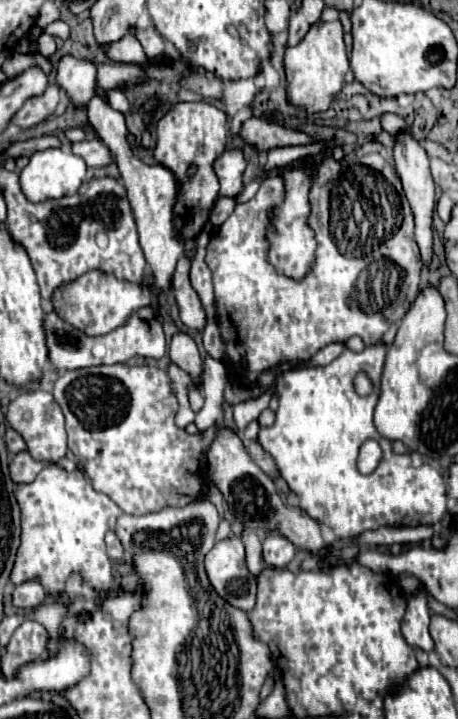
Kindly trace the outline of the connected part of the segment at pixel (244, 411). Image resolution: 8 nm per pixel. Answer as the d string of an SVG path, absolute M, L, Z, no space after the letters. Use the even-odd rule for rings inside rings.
M271 390L265 392L261 398L257 400L249 400L249 402L241 402L237 406L233 406L233 418L235 424L239 428L239 432L245 430L245 426L255 420L255 416L259 416L267 406L269 406L269 398L271 398Z

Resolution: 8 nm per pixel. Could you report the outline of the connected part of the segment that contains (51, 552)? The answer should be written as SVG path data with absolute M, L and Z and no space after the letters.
M47 464L37 474L37 478L29 484L19 484L15 498L21 508L21 546L17 550L17 560L11 572L9 582L13 586L19 586L23 582L37 580L51 596L59 596L65 590L65 580L71 572L79 572L83 580L93 586L97 592L107 592L111 588L113 576L111 576L111 560L105 552L105 534L107 530L113 530L117 516L121 516L121 508L109 500L109 496L95 492L91 482L85 478L81 470L67 472L59 468L57 464Z

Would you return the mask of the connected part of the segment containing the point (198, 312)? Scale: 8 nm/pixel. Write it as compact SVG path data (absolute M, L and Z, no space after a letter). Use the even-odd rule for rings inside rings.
M183 254L177 262L177 270L173 276L173 296L177 300L183 324L191 330L201 332L205 328L205 310L197 292L189 282L189 268L191 268L191 258Z

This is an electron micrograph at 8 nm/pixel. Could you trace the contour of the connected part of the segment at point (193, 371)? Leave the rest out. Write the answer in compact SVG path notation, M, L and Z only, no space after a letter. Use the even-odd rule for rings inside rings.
M185 332L175 334L173 342L171 342L171 350L169 350L169 358L173 364L177 364L181 370L185 370L189 374L189 378L199 386L201 384L201 376L203 376L203 358L197 350L197 344L193 342L193 338Z

